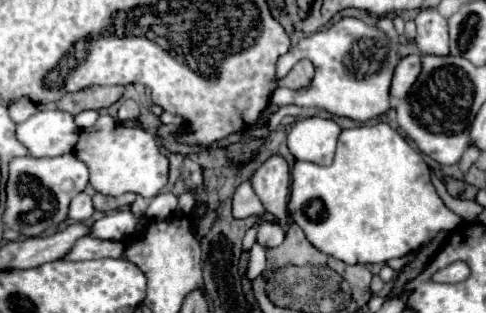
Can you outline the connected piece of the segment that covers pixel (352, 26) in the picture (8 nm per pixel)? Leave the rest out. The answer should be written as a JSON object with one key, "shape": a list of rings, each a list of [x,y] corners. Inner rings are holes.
{"shape":[[[342,18],[328,30],[314,32],[302,38],[276,62],[276,78],[284,78],[296,60],[308,58],[314,64],[314,80],[310,86],[290,90],[278,86],[270,94],[270,102],[276,106],[318,106],[336,116],[346,116],[356,122],[372,120],[390,110],[390,76],[394,64],[398,64],[398,52],[390,48],[390,38],[374,26],[356,18]]]}

